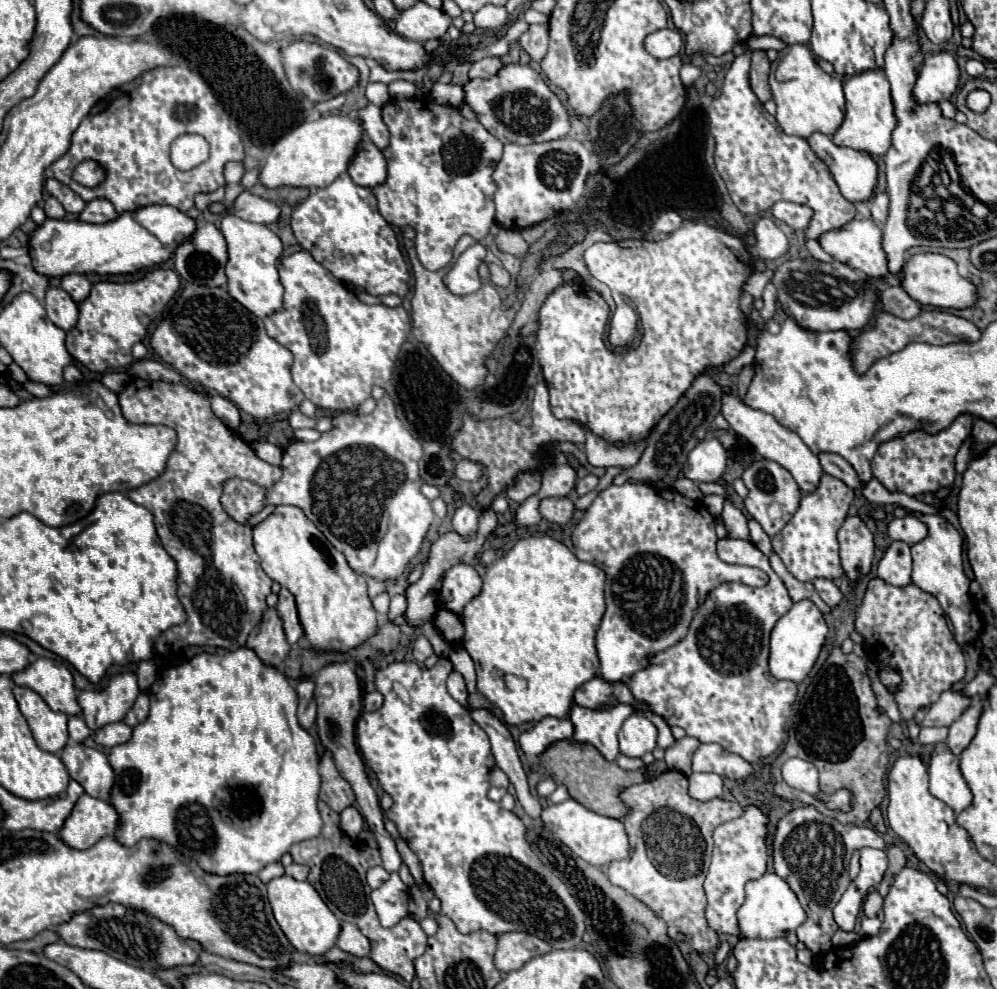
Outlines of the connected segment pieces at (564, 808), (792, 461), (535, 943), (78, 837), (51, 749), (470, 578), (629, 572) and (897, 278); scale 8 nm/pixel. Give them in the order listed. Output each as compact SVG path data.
M568 799L568 801L558 803L558 805L548 805L542 813L544 813L544 825L564 845L568 845L578 857L582 857L586 863L602 867L602 865L610 865L616 859L626 859L628 857L630 845L628 845L628 835L624 831L622 821L598 815L598 813L582 807L574 799Z
M732 391L730 395L724 395L722 401L724 401L724 403L722 403L722 415L724 415L726 421L730 423L732 431L736 431L736 435L744 437L744 439L752 445L752 449L754 449L756 453L760 453L764 459L774 461L774 463L782 465L784 469L788 469L804 493L816 491L816 485L820 483L820 477L824 475L824 469L820 467L818 455L812 453L812 451L808 449L808 445L806 445L796 433L792 433L792 431L788 431L786 427L782 427L772 415L768 415L768 413L764 413L764 411L754 411L752 407L744 405L744 403L738 399L736 391Z
M504 933L498 937L498 949L494 955L494 965L500 971L510 973L510 971L520 969L530 959L546 955L548 951L552 951L552 947L546 941L538 939L536 935Z
M82 795L58 831L58 837L72 849L88 849L106 835L114 835L118 829L116 809L102 799Z
M14 687L20 713L26 717L36 745L48 753L60 753L68 741L68 715L52 711L46 701L28 687Z
M458 563L444 575L444 583L440 589L442 605L460 615L464 605L480 593L480 587L482 587L480 573L472 565Z
M642 483L610 485L598 493L584 517L572 531L574 553L580 561L594 563L606 573L606 613L598 627L596 649L600 677L608 683L628 683L628 679L648 667L648 659L684 639L688 623L708 593L722 583L744 583L762 587L768 575L756 567L724 563L716 553L716 519L708 509L672 489L656 489Z
M852 219L842 229L824 233L820 237L820 245L834 259L838 259L840 263L850 265L856 271L862 271L870 279L880 279L880 281L884 281L888 285L900 285L902 283L902 277L904 277L902 271L898 271L898 273L888 271L888 259L886 259L884 249L882 249L882 229L872 219Z

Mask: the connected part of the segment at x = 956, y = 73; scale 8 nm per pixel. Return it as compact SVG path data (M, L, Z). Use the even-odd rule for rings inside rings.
M942 51L928 55L918 73L918 81L914 85L914 95L920 103L940 103L942 99L950 99L960 81L960 69L956 59Z

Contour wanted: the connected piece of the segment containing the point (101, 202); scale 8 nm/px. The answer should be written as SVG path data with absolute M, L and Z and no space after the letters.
M94 199L94 201L86 203L84 211L80 213L80 219L86 223L108 223L116 217L118 217L116 209L106 199Z

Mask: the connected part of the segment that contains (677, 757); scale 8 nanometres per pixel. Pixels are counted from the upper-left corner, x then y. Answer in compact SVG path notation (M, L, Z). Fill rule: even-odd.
M694 737L678 739L672 747L666 749L666 765L668 765L668 769L680 771L680 773L684 773L688 777L692 773L692 769L690 769L692 755L698 749L698 745L700 745L700 741L694 739Z

